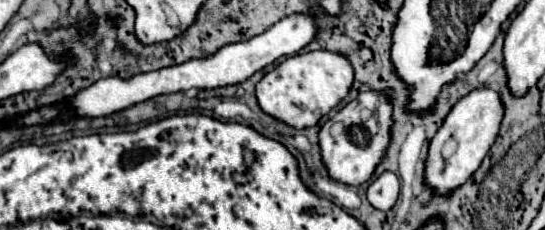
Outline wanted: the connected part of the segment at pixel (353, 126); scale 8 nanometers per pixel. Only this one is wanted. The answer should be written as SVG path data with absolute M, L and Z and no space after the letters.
M374 90L360 92L356 100L338 110L338 114L320 128L322 160L332 180L348 186L360 186L372 178L380 160L384 160L392 138L394 120L390 96L392 90L386 90L386 94L374 94Z

